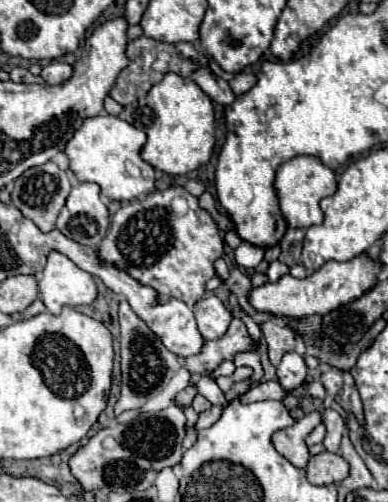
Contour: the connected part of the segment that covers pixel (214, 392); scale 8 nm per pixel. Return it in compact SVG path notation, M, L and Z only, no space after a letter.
M209 372L201 376L201 380L195 384L195 388L197 388L197 392L199 392L199 394L203 394L211 404L223 406L223 404L227 402L227 400L225 400L225 396L223 396L223 392L219 390L217 382L215 382L213 378L209 378Z

